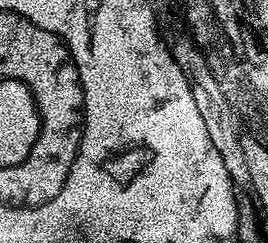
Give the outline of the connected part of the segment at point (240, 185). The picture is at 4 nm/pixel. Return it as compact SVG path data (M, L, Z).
M188 35L178 38L176 41L173 40L170 48L175 62L189 77L191 94L194 95L198 113L202 115L203 122L206 124L207 131L210 132L210 139L214 143L215 149L222 155L223 163L226 166L226 171L230 174L233 186L237 192L249 192L252 188L250 172L241 147L239 130L236 131L236 123L234 121L236 113L226 99L226 95L223 94L222 87L219 86L217 79L214 78L214 73L210 71L204 53L201 52L196 42Z

